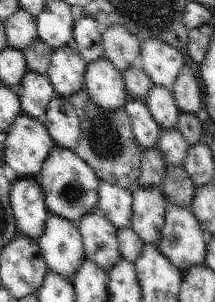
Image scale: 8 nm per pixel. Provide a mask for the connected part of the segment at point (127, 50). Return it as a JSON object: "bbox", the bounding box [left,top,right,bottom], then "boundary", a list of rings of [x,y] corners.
{"bbox":[102,25,140,73],"boundary":[[[123,25],[102,26],[104,57],[109,59],[113,67],[121,73],[127,71],[132,64],[138,62],[140,43],[135,35],[131,35]]]}

